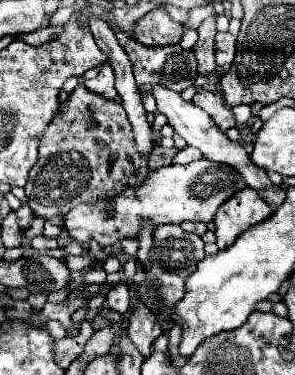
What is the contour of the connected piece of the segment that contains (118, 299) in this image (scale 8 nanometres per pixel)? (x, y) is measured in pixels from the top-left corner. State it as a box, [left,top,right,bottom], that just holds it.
[106,285,130,313]

